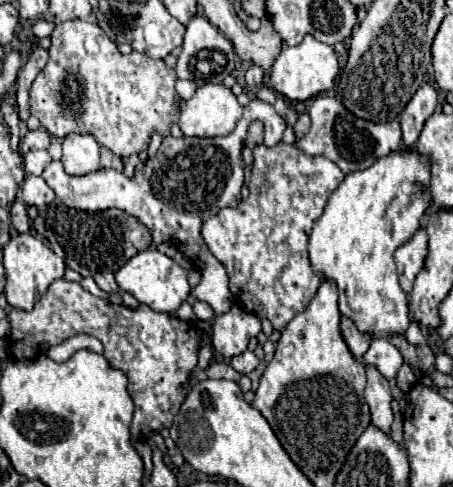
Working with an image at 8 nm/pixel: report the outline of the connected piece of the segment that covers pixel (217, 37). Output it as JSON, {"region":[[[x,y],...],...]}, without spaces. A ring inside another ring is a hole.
{"region":[[[194,16],[190,20],[190,24],[186,26],[182,48],[184,50],[178,56],[178,64],[176,64],[176,74],[180,80],[194,80],[194,72],[190,70],[190,60],[204,48],[226,54],[228,64],[224,68],[224,74],[230,74],[234,70],[236,52],[234,52],[232,42],[214,24],[210,24],[204,16]]]}

